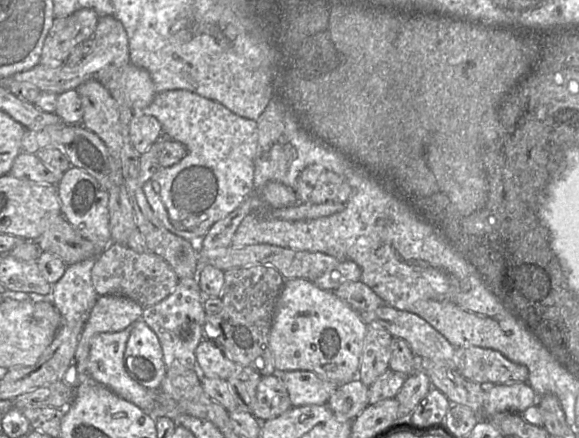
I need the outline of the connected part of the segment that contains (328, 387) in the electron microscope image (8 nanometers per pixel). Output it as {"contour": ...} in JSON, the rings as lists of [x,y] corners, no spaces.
{"contour":[[[275,370],[273,375],[284,383],[292,406],[326,404],[340,385],[306,370]]]}

